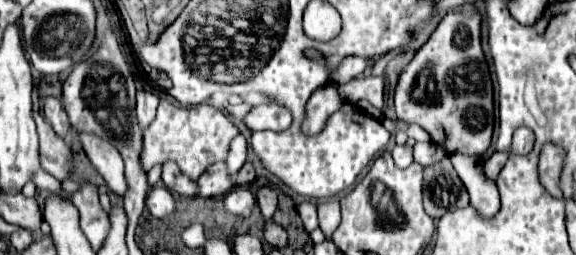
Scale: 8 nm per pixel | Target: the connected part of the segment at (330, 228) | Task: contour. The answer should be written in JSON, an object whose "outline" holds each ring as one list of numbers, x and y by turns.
{"outline":[[331,198,331,200,321,200,319,202,319,228,325,232,327,238,331,238,331,234,339,226,339,218,341,218,339,200]]}

